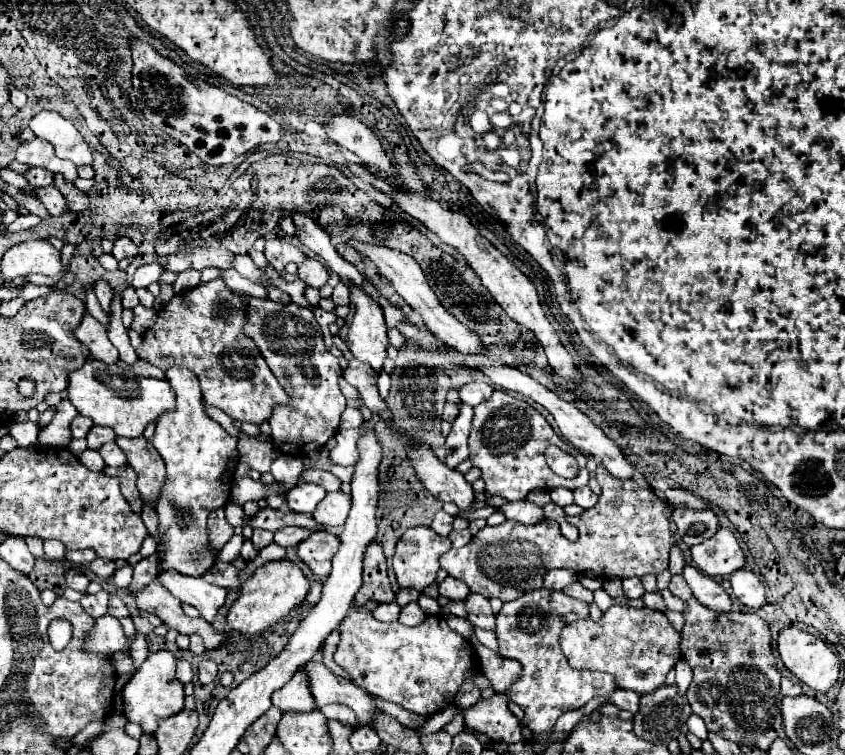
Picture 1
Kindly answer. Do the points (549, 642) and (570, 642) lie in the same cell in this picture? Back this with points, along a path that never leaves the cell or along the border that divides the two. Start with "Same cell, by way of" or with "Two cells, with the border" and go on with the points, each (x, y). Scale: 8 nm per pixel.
Two cells, with the border (589, 618), (574, 620), (562, 628), (559, 635), (561, 651), (565, 654), (569, 665), (573, 669), (597, 670), (609, 673), (613, 677)

